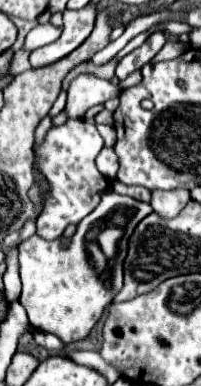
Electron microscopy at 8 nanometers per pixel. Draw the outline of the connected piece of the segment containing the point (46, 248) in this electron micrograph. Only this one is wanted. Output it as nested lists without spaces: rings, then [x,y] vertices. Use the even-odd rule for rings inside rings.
[[[104,193],[98,207],[78,225],[78,231],[72,237],[56,237],[52,241],[32,235],[30,239],[18,245],[20,251],[20,278],[22,290],[20,303],[26,309],[32,327],[58,335],[64,343],[86,339],[92,327],[102,317],[104,309],[112,303],[116,293],[122,289],[122,261],[126,257],[126,243],[134,227],[152,213],[152,207],[140,203],[132,197],[122,197],[118,193]],[[116,215],[126,217],[124,235],[118,241],[118,251],[114,259],[106,259],[98,265],[90,247],[96,243],[96,237],[114,223]]]

